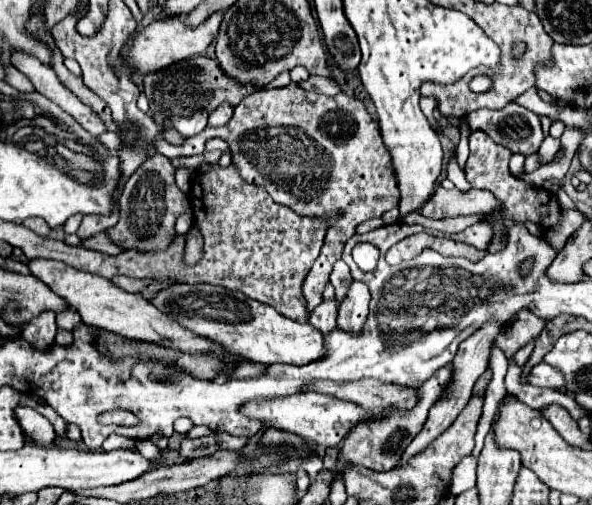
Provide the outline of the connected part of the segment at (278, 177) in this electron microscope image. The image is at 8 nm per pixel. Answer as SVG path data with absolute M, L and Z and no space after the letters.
M289 84L285 88L275 90L257 90L245 96L235 108L233 118L221 128L205 128L205 134L197 134L184 140L183 145L169 144L165 138L157 136L153 140L153 148L157 154L175 158L175 156L194 156L202 154L209 138L221 136L229 142L233 162L237 164L241 176L257 186L263 186L271 198L279 204L289 206L303 216L327 216L331 220L331 228L327 230L325 244L321 248L319 258L311 266L309 274L303 280L303 298L307 304L307 312L311 314L319 302L323 302L323 288L329 282L329 274L333 264L341 258L345 242L355 234L355 228L371 218L381 218L383 212L391 210L399 202L399 190L395 182L395 172L391 168L391 156L387 156L387 148L383 148L383 140L379 136L377 122L369 116L365 104L347 94L323 96L311 90L303 90L297 84Z

